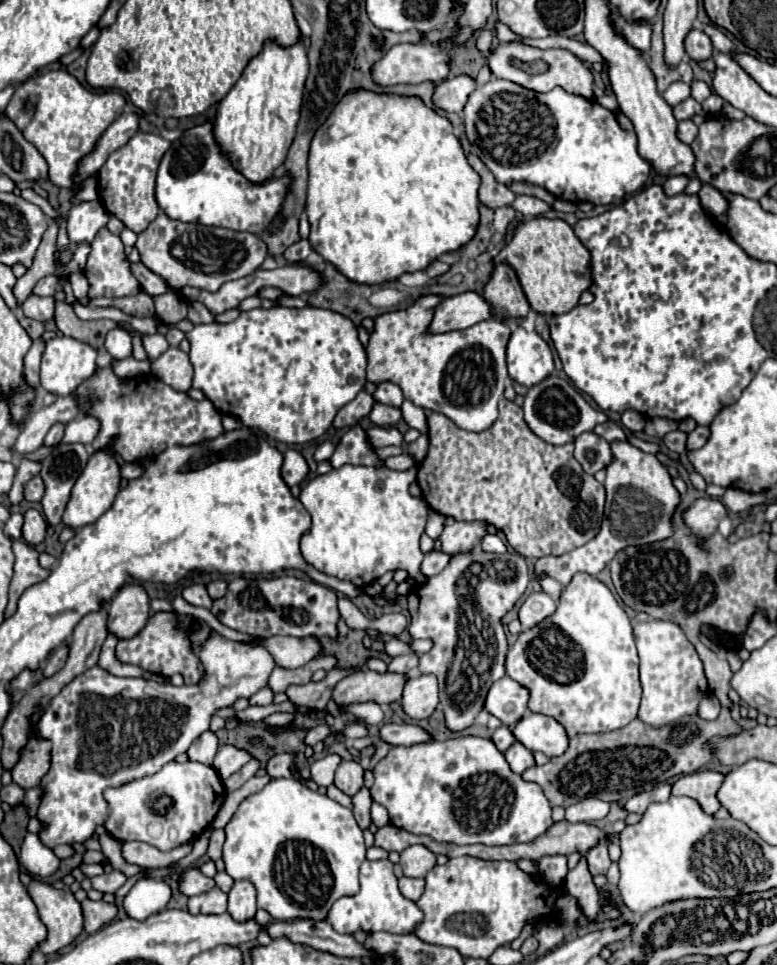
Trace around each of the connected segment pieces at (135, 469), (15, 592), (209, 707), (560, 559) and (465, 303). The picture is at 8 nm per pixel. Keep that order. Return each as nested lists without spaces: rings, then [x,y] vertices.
[[[120,460],[120,474],[122,474],[122,478],[134,480],[134,478],[138,478],[142,472],[144,472],[144,470],[142,470],[138,464],[126,464],[126,462]]]
[[[14,542],[12,548],[14,548],[16,564],[14,564],[14,578],[10,582],[10,602],[6,606],[6,616],[14,612],[18,596],[22,596],[22,592],[30,588],[30,584],[36,584],[38,580],[44,580],[50,574],[50,570],[44,570],[38,564],[38,552],[34,550],[34,546],[26,542]]]
[[[216,632],[210,640],[206,640],[206,644],[202,644],[198,658],[206,674],[200,682],[190,686],[184,684],[176,688],[172,684],[158,684],[144,678],[118,678],[100,666],[94,666],[82,672],[82,676],[76,676],[60,690],[58,696],[54,696],[54,700],[50,700],[36,724],[36,736],[52,742],[50,770],[38,784],[44,790],[36,814],[42,824],[38,836],[44,846],[54,848],[58,844],[84,844],[92,838],[96,828],[108,820],[108,802],[104,800],[106,788],[124,786],[132,780],[150,776],[166,762],[176,760],[178,754],[184,754],[190,744],[210,728],[210,718],[220,708],[230,708],[238,698],[250,698],[256,694],[266,686],[266,680],[274,668],[274,660],[264,648],[250,648],[250,644],[226,640]]]
[[[612,442],[614,464],[606,468],[606,506],[604,520],[600,524],[598,534],[584,546],[566,552],[562,556],[542,556],[534,566],[536,578],[546,574],[558,580],[562,586],[568,586],[572,576],[578,572],[586,572],[596,576],[604,570],[604,566],[624,548],[652,544],[658,540],[666,540],[674,534],[672,516],[680,506],[682,498],[672,484],[668,470],[658,462],[654,454],[646,454],[630,442]]]
[[[464,292],[442,300],[434,308],[428,332],[442,334],[452,330],[466,330],[476,322],[488,318],[490,318],[490,308],[486,308],[486,300],[482,300],[482,294]]]

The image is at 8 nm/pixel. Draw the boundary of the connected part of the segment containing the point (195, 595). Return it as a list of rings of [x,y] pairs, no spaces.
[[[194,584],[194,586],[184,588],[182,598],[192,606],[202,606],[202,608],[208,608],[208,610],[212,608],[212,600],[210,600],[210,596],[208,596],[208,592],[202,584]]]

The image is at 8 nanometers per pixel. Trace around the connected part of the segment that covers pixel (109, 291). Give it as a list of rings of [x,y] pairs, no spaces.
[[[100,228],[96,238],[90,244],[90,254],[86,260],[86,268],[84,268],[84,276],[90,282],[90,298],[100,298],[100,296],[136,296],[142,292],[142,286],[138,284],[138,280],[134,280],[132,272],[130,272],[130,264],[128,258],[124,254],[124,244],[120,240],[120,236],[112,234],[108,228]]]

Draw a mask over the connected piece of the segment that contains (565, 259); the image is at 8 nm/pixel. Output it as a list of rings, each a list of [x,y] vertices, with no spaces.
[[[540,216],[522,220],[514,230],[512,240],[500,250],[493,263],[512,266],[532,310],[546,316],[572,310],[578,304],[580,294],[590,286],[590,252],[576,238],[574,230],[558,218],[550,220]]]

